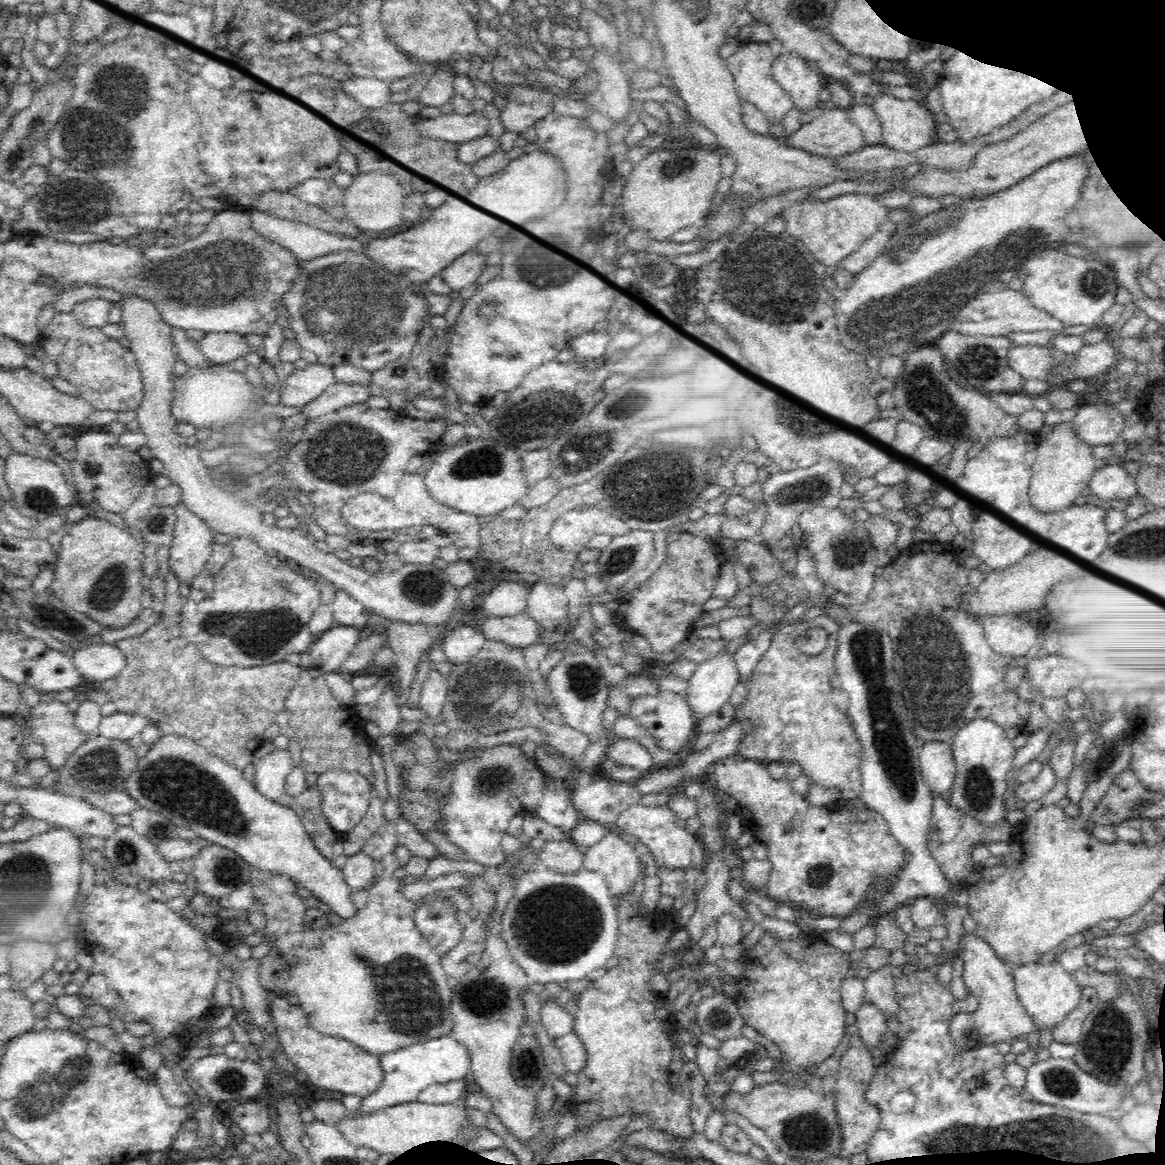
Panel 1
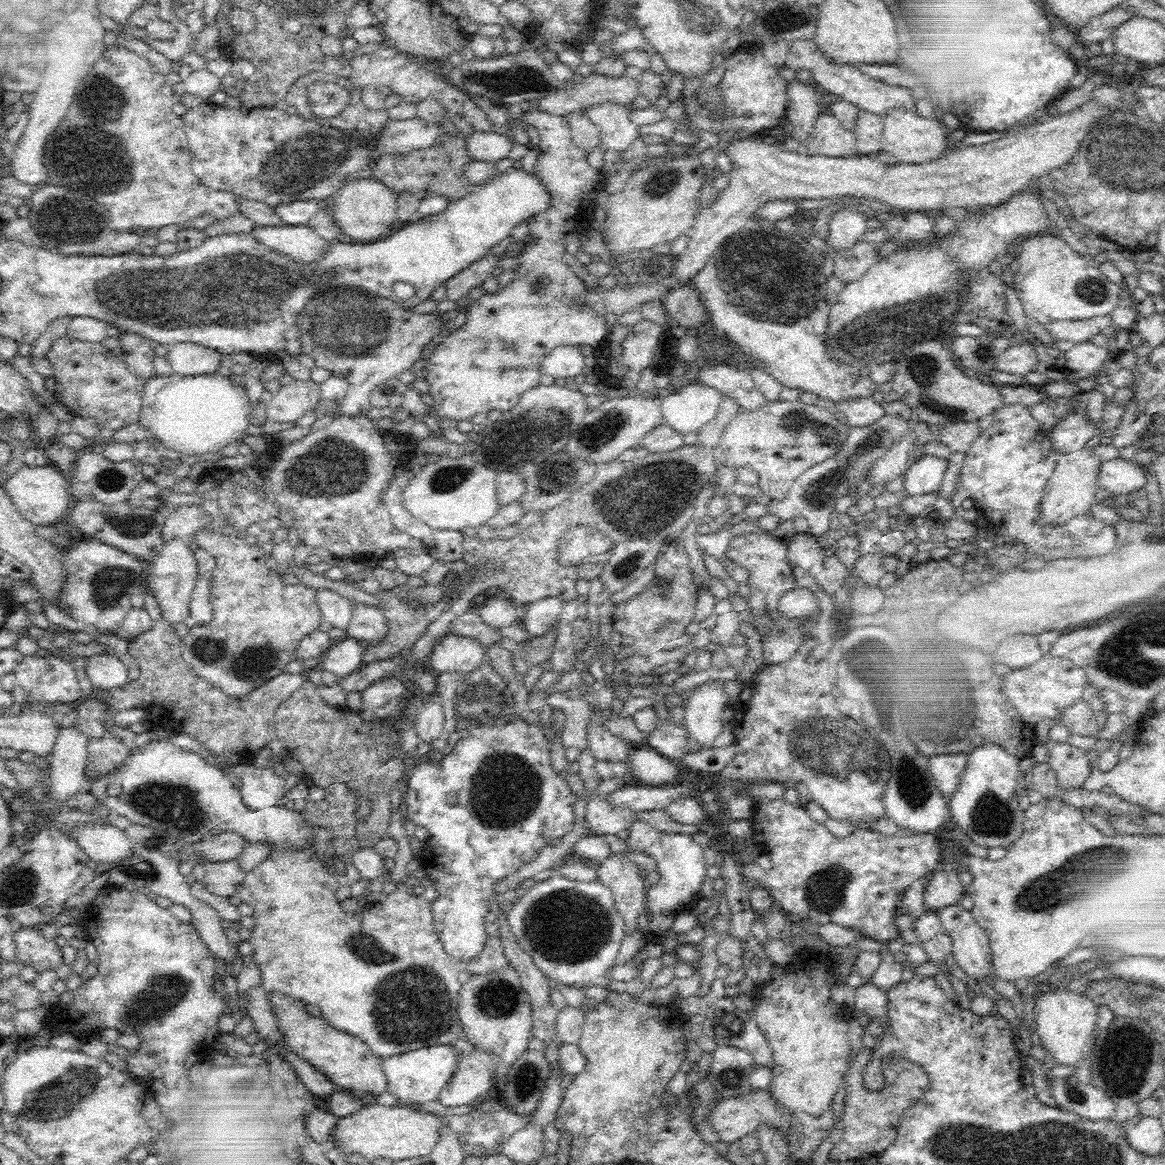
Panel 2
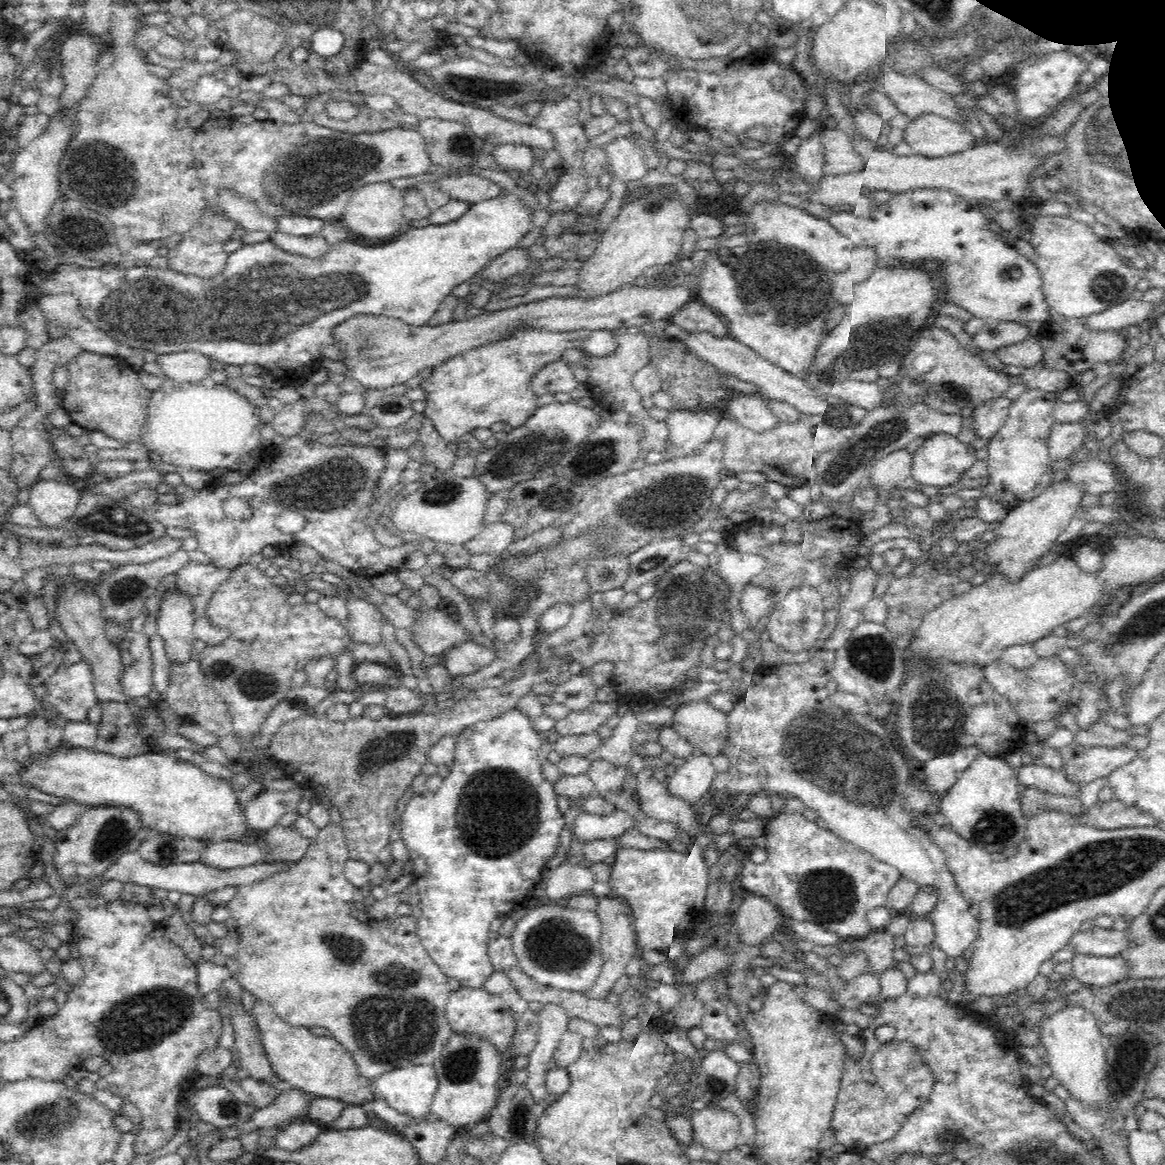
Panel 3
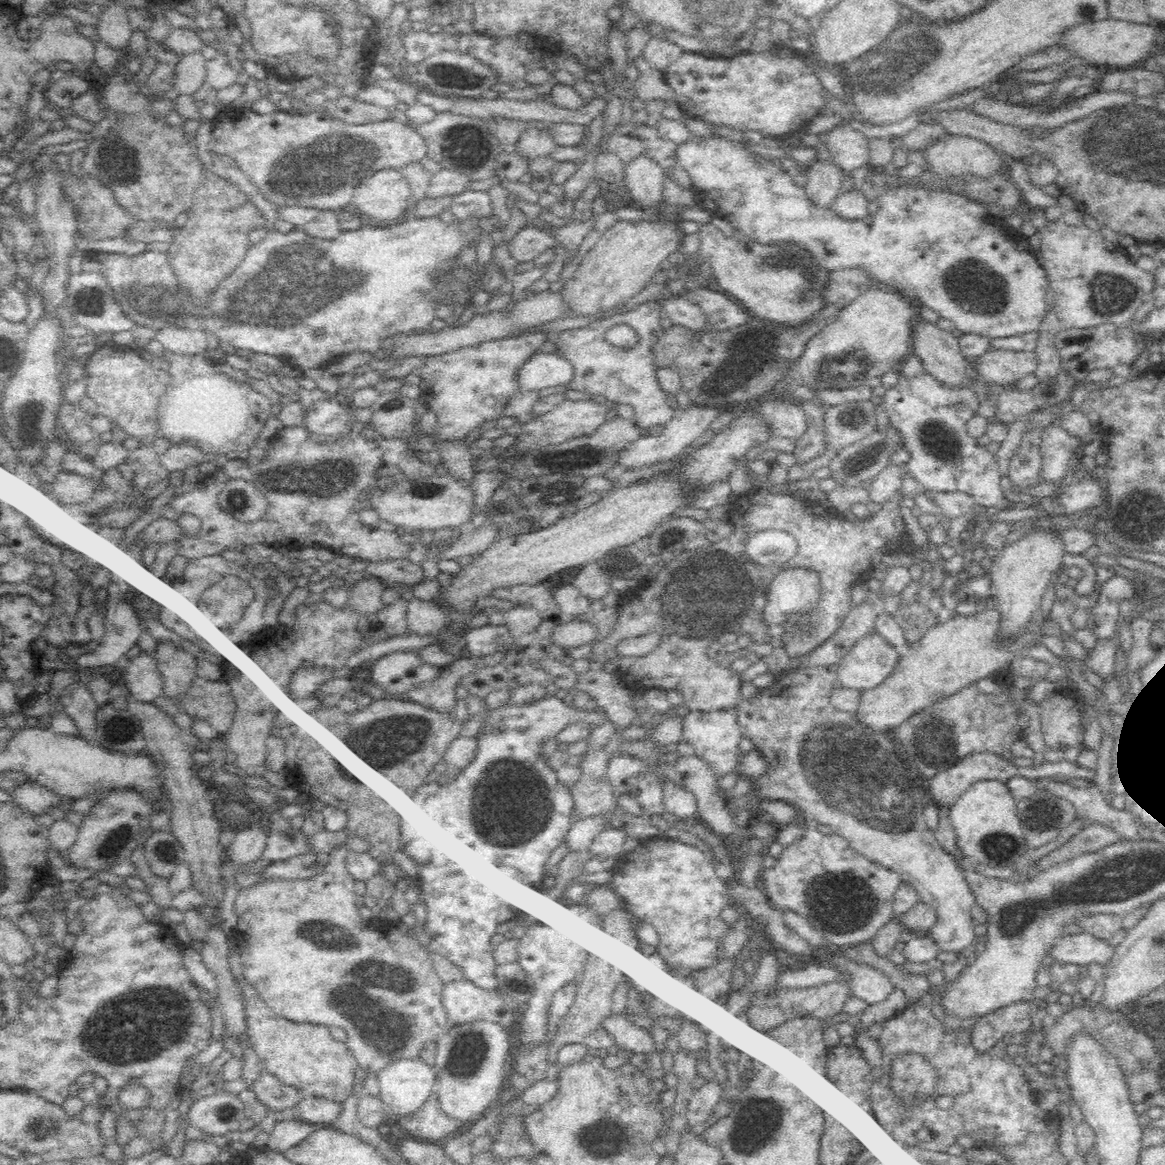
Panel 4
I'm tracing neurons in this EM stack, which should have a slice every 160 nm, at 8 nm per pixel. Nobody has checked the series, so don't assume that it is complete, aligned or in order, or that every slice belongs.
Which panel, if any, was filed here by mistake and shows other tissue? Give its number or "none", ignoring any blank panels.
none

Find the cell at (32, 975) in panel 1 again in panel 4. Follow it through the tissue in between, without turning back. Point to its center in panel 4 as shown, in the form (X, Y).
(6, 940)

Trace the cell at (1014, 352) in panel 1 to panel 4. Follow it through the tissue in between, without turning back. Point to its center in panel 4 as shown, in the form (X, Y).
(1002, 367)

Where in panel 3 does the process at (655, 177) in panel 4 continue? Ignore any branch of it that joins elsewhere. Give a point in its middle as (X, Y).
(630, 162)

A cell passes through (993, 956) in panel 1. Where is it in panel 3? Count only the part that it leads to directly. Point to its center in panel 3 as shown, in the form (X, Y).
(789, 741)

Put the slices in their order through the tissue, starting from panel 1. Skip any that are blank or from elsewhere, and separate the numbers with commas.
1, 2, 3, 4

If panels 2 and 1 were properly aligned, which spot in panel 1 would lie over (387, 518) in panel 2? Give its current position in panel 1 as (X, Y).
(397, 510)

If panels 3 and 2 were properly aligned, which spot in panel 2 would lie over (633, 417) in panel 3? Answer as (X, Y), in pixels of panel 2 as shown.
(627, 411)

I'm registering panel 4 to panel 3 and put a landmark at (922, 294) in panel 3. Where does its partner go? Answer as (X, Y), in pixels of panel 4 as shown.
(925, 297)

